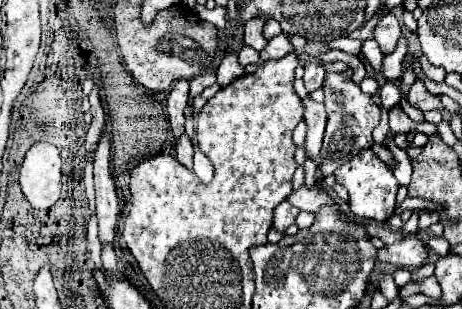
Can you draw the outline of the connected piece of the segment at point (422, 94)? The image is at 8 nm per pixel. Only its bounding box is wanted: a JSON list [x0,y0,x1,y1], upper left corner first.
[408,78,442,112]

